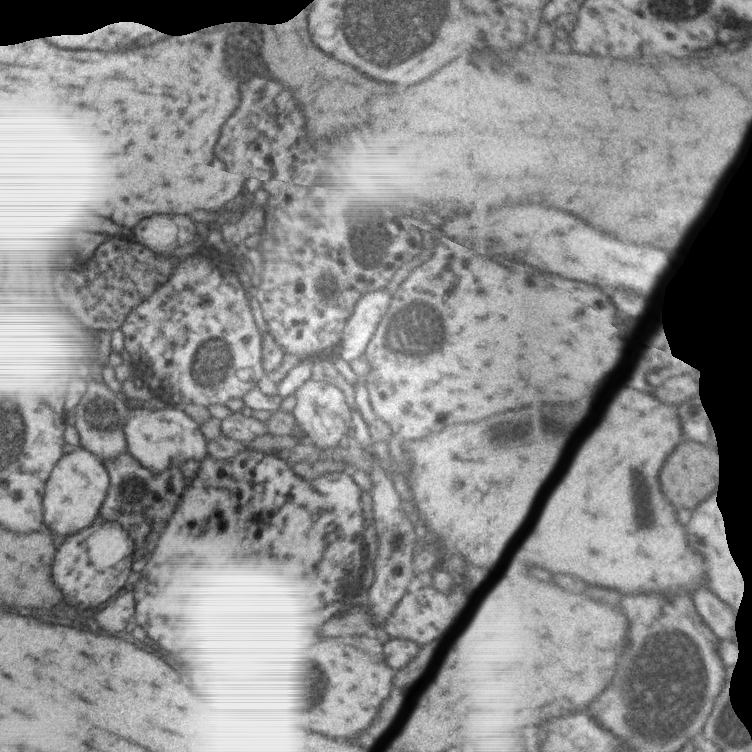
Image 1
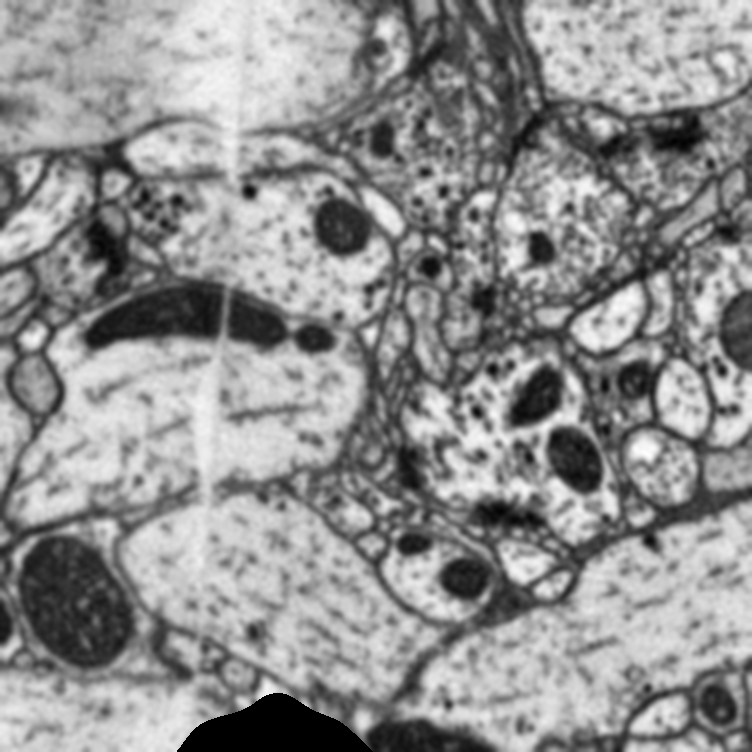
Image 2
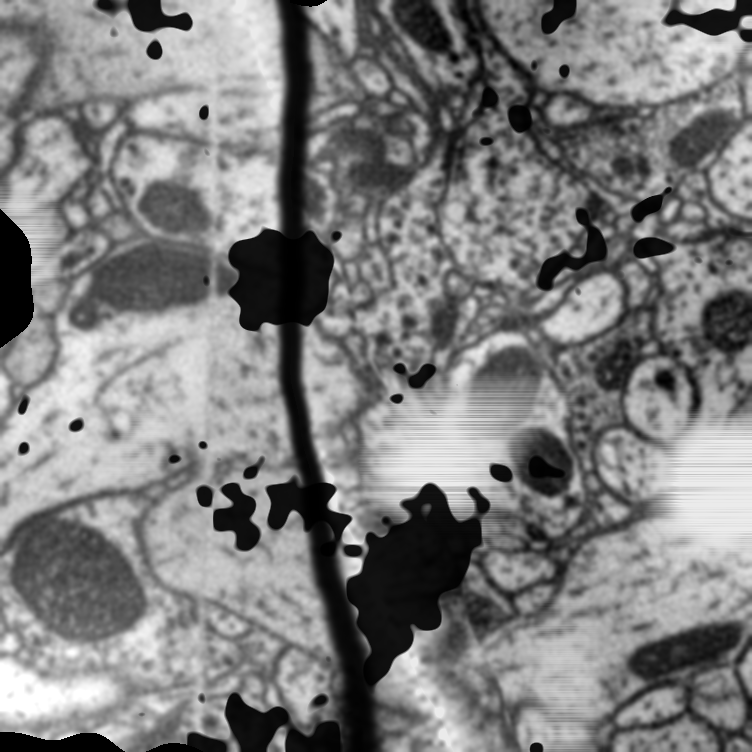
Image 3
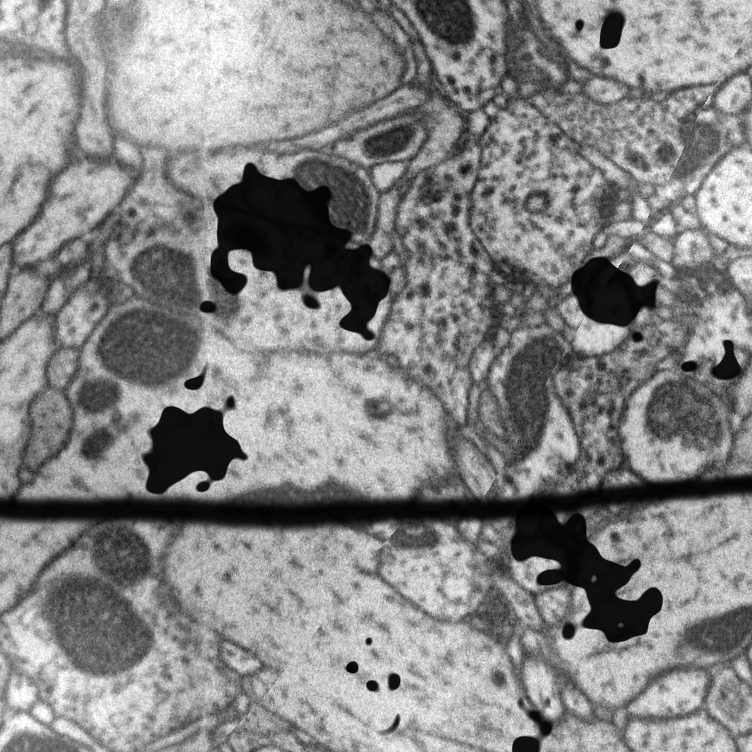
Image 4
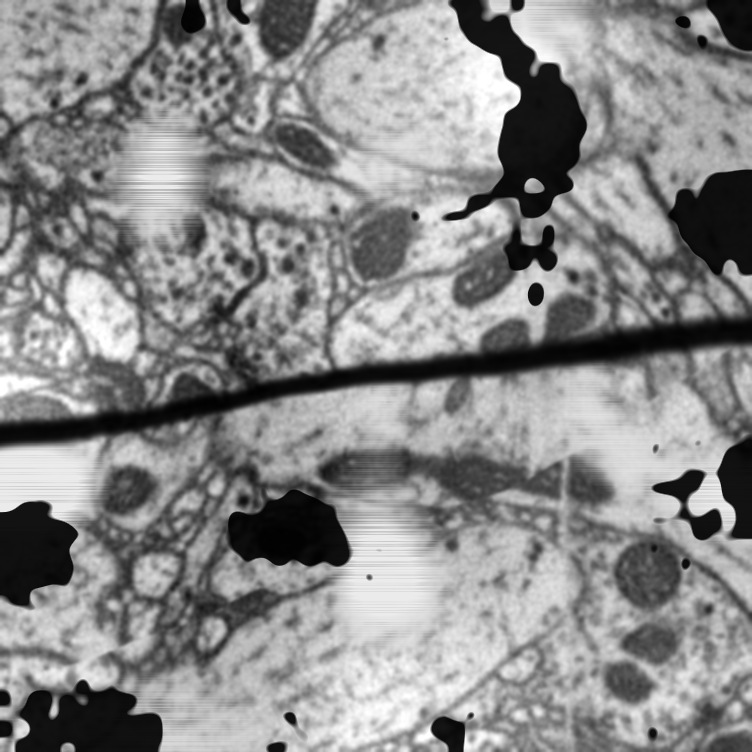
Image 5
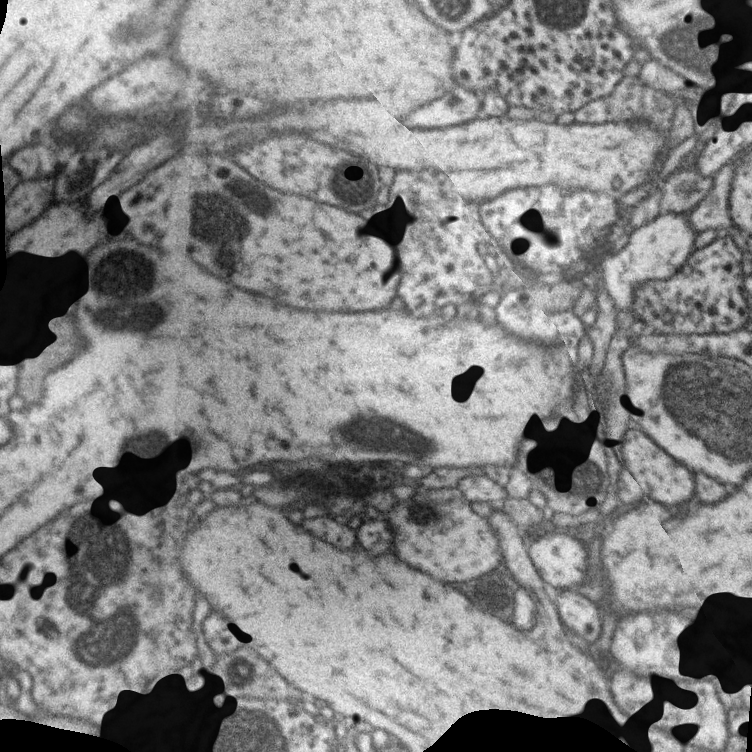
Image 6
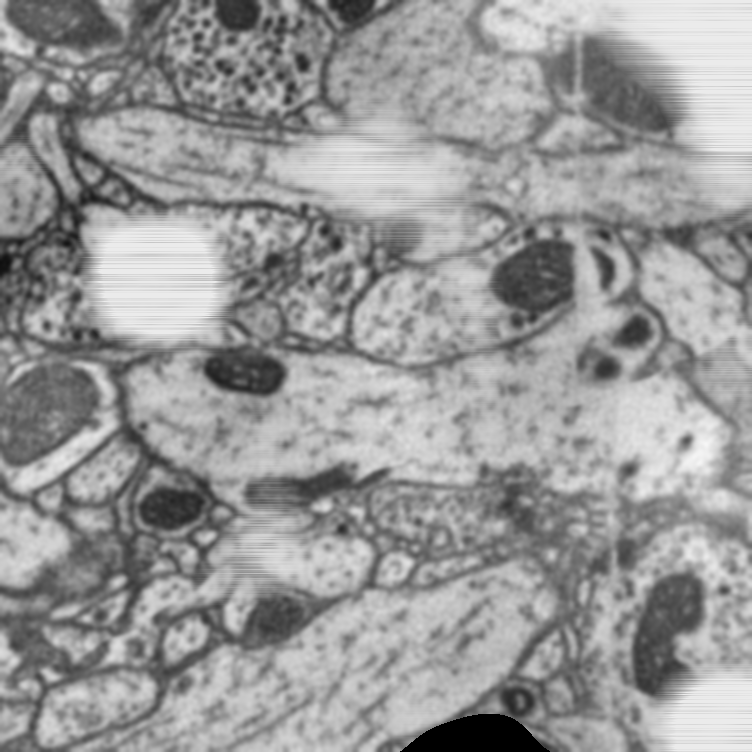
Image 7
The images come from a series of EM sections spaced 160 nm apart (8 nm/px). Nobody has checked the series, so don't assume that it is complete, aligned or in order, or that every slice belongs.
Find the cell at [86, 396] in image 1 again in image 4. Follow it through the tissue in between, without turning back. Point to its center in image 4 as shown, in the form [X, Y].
[641, 278]

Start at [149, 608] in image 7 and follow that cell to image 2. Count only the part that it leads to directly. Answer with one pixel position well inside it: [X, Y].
[524, 563]

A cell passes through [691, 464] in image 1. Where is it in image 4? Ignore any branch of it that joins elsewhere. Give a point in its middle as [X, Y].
[48, 416]

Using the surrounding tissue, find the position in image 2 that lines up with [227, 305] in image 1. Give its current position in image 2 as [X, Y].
[521, 203]

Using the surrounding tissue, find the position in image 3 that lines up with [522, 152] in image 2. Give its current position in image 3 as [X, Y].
[464, 158]

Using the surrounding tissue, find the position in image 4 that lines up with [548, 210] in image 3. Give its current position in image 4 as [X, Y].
[566, 203]

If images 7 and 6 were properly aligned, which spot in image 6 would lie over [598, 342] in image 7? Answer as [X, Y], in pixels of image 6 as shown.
[160, 285]

